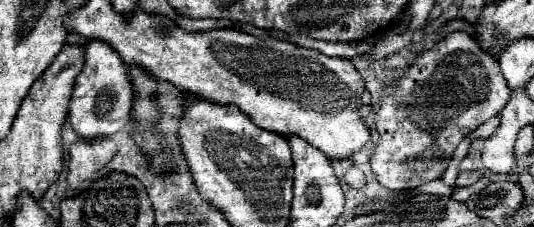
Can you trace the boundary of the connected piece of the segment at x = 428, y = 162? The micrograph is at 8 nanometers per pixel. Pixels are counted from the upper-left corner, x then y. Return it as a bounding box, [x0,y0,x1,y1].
[369,32,511,192]

